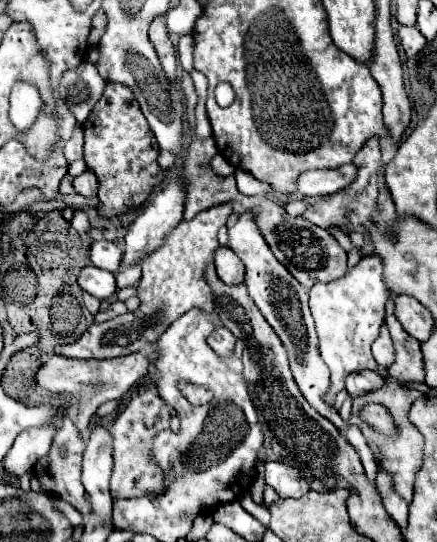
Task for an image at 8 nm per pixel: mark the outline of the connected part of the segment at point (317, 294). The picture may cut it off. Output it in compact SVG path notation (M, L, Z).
M376 254L372 256L364 256L344 278L338 278L334 282L322 284L316 282L316 286L310 288L310 312L314 316L316 322L316 332L320 338L320 352L322 352L322 360L326 362L326 366L330 368L330 388L328 394L324 396L324 400L328 402L328 406L334 404L334 398L340 390L344 390L344 378L348 374L354 372L362 372L362 370L376 370L376 360L372 358L370 346L372 342L378 338L380 334L380 326L384 322L384 304L390 298L390 290L382 278L382 258L378 258Z

